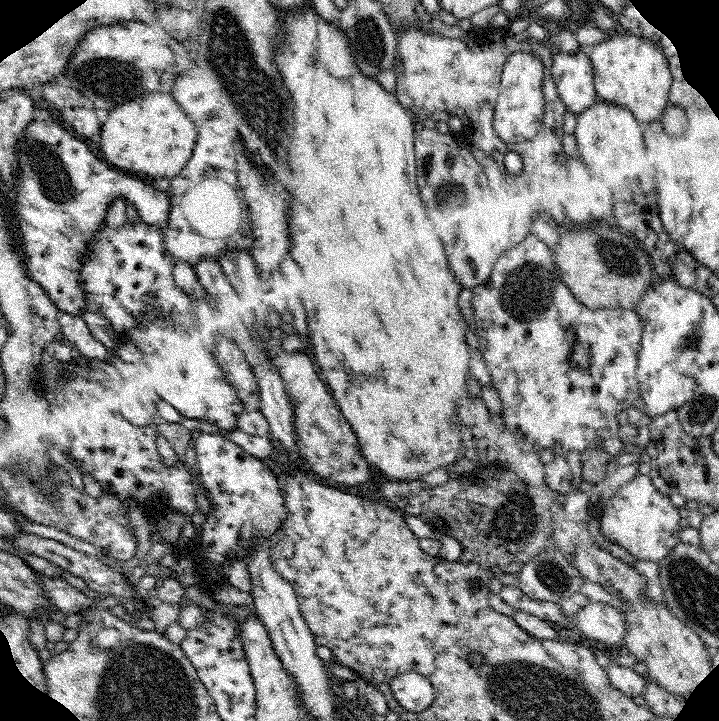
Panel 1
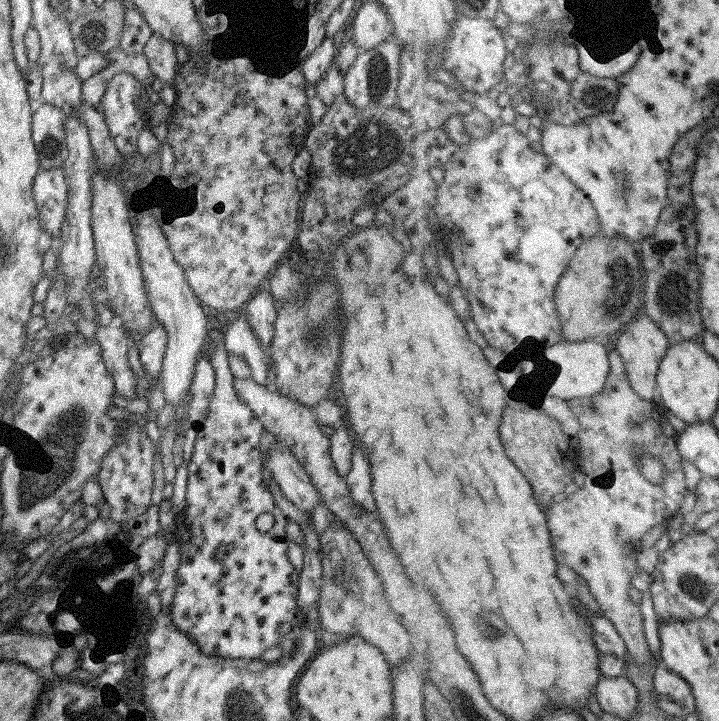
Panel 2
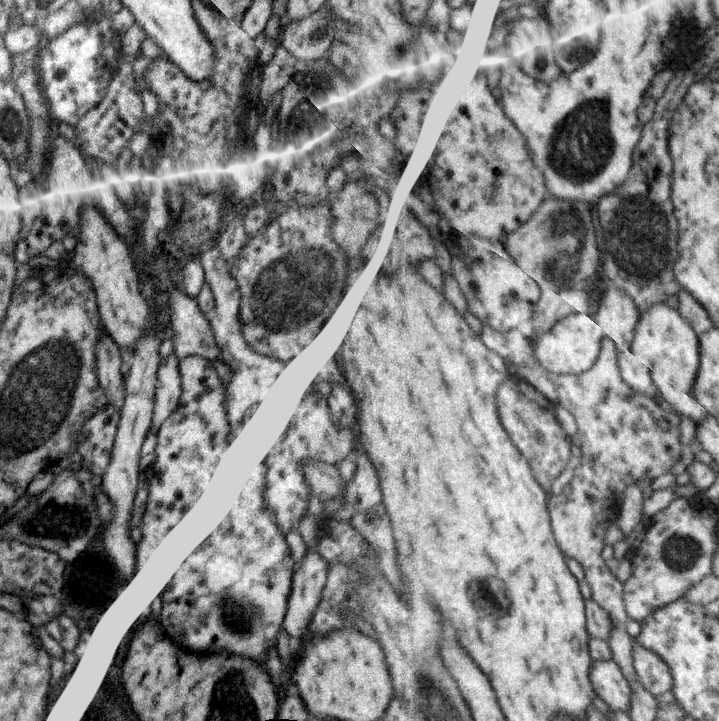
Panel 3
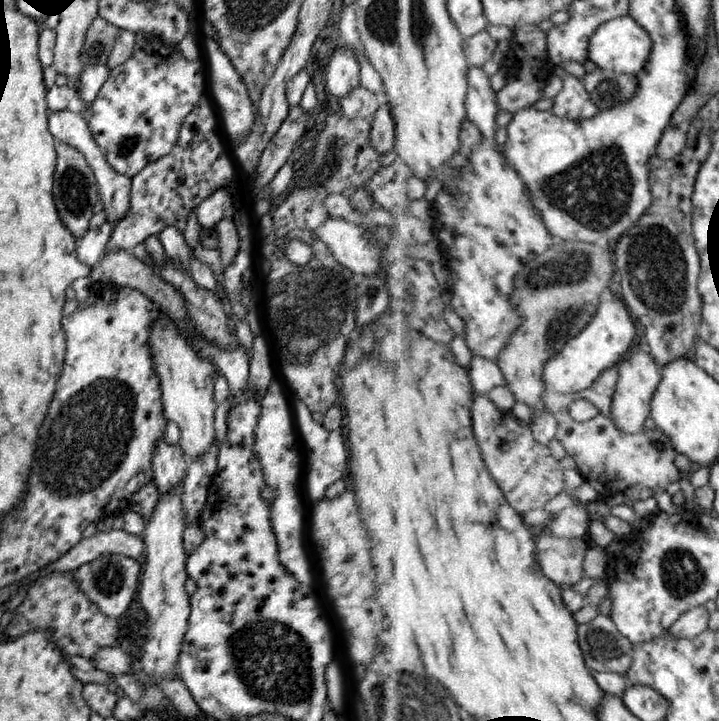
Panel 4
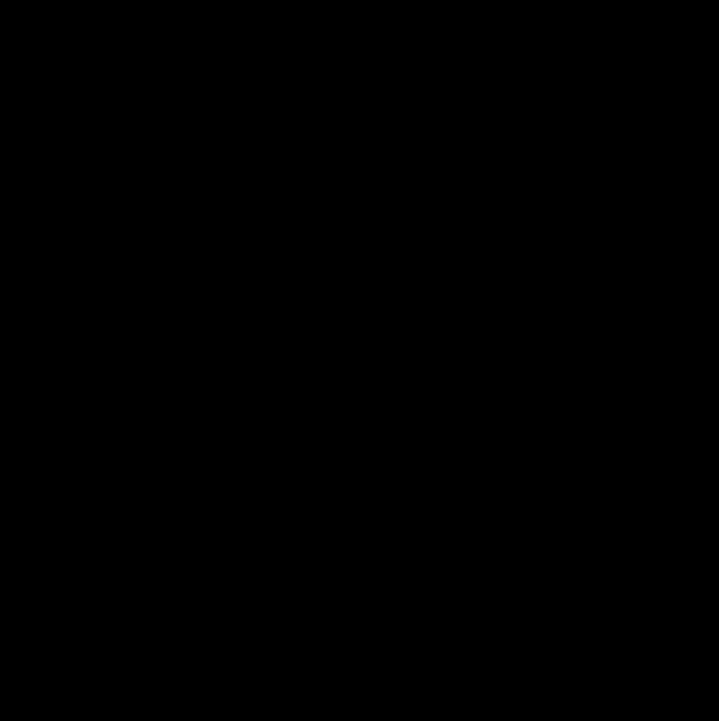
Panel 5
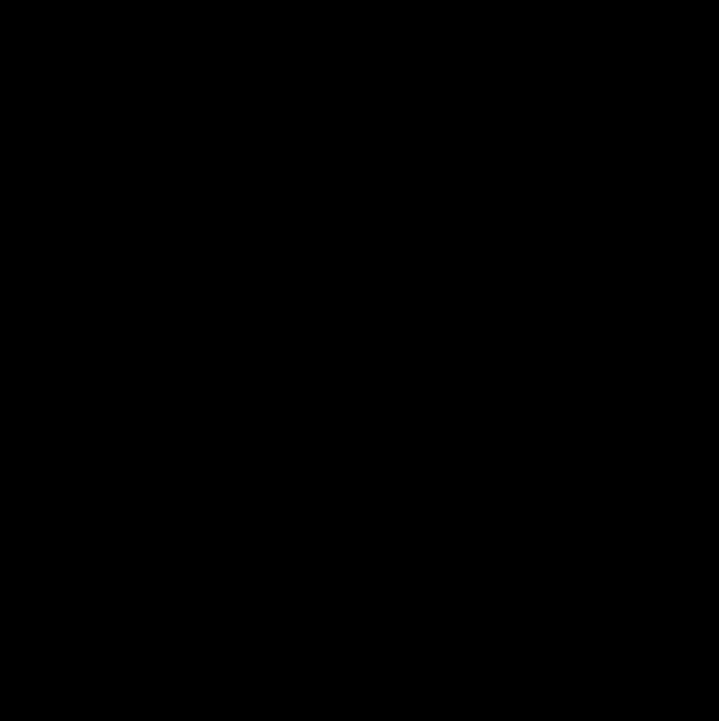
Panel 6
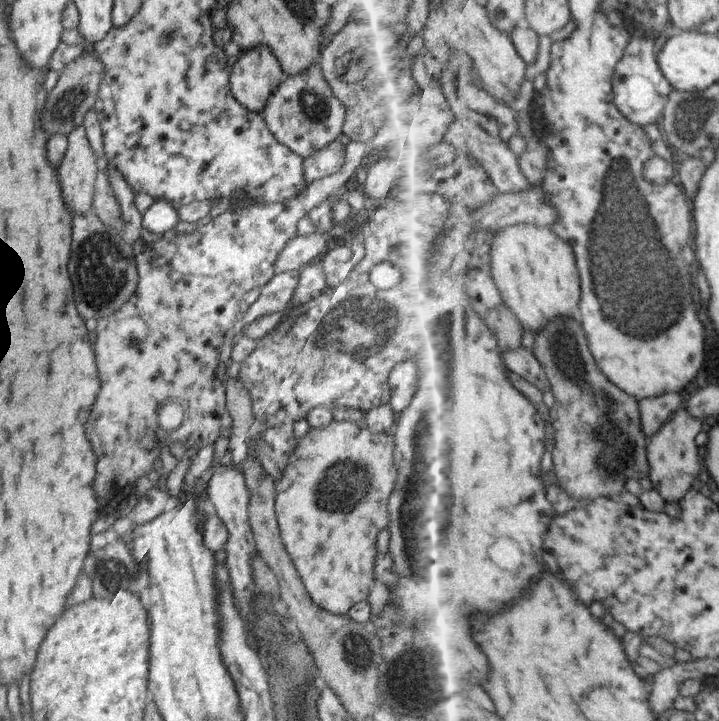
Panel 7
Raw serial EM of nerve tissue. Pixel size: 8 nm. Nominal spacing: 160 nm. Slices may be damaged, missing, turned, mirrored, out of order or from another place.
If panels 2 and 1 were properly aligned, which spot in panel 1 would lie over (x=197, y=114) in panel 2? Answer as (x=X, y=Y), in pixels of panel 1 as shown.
(x=390, y=656)

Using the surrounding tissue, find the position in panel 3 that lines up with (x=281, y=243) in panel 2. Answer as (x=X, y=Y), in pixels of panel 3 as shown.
(x=255, y=203)

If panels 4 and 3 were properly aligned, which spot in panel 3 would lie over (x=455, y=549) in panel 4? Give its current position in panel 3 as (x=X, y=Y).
(x=471, y=531)

